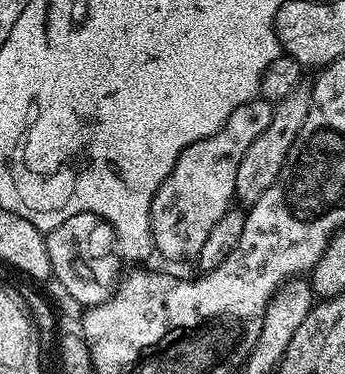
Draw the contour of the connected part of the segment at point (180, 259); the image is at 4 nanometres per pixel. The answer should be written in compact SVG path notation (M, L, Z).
M262 97L250 99L245 105L237 105L225 125L217 129L217 133L189 145L183 150L181 157L177 157L169 177L165 177L165 181L157 189L151 206L151 232L156 252L160 256L163 254L175 263L183 263L186 259L198 260L201 245L205 245L213 225L217 225L217 221L221 221L221 217L232 210L237 185L237 165L241 165L241 157L245 157L245 149L249 149L249 145L253 145L253 141L257 141L257 137L261 137L265 129L269 129L269 121L273 121L274 112L274 106Z

